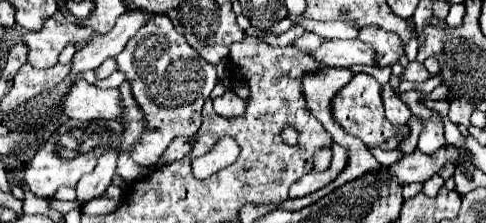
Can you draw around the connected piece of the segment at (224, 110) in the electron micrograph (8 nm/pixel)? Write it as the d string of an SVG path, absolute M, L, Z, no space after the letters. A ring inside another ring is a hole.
M225 91L221 97L217 97L217 99L213 101L213 109L215 109L217 115L229 119L229 117L243 115L243 111L245 111L245 101L243 101L237 93Z

